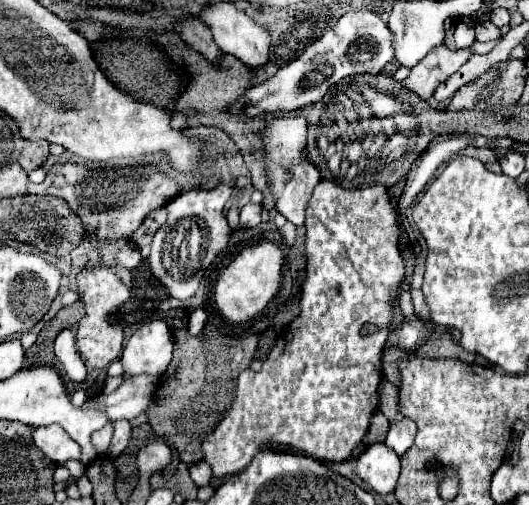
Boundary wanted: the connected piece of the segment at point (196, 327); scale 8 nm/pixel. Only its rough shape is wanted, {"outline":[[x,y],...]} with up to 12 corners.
{"outline":[[201,307],[191,313],[189,333],[199,335],[207,315]]}

